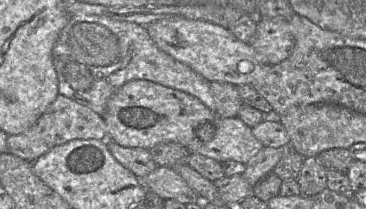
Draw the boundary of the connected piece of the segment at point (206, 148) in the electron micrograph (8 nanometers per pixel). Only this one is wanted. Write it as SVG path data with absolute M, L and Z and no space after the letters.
M237 116L218 117L213 139L203 142L195 138L187 148L190 153L201 154L220 163L232 160L247 164L263 147L253 135L252 128Z

